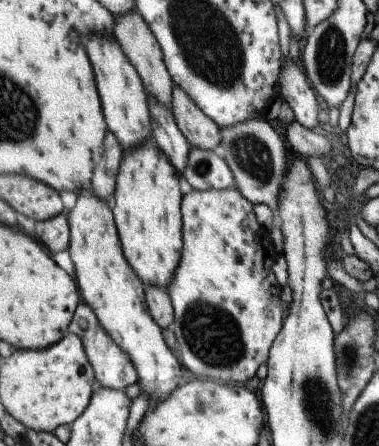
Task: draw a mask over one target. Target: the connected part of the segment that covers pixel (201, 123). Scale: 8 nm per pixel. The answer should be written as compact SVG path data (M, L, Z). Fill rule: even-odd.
M174 83L172 111L185 138L193 147L213 150L220 141L220 130L195 104L190 94Z

